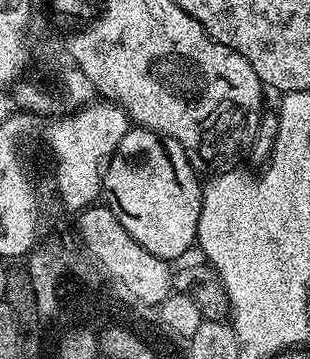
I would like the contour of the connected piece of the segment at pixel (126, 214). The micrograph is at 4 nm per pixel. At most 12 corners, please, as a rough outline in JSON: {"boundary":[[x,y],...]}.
{"boundary":[[130,128],[103,202],[151,256],[194,249],[202,183],[174,138]]}

